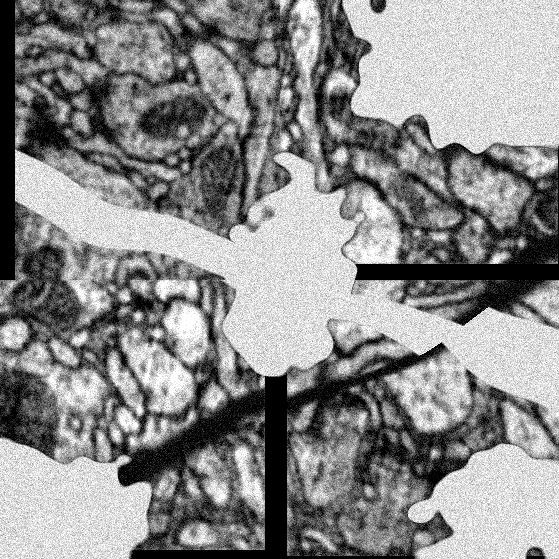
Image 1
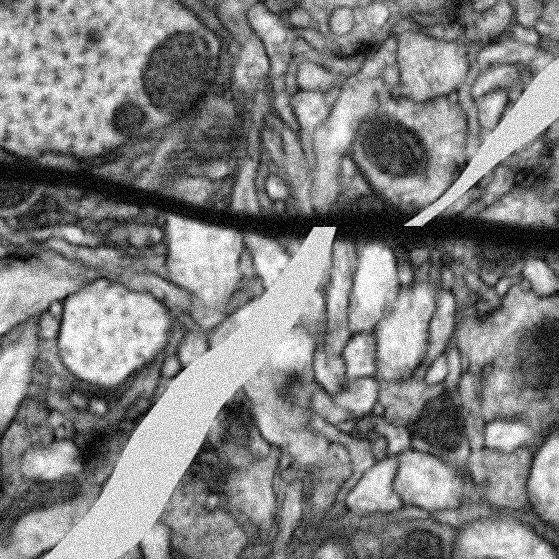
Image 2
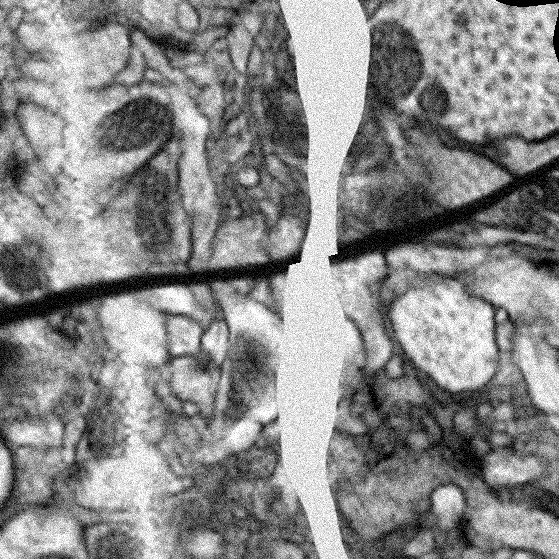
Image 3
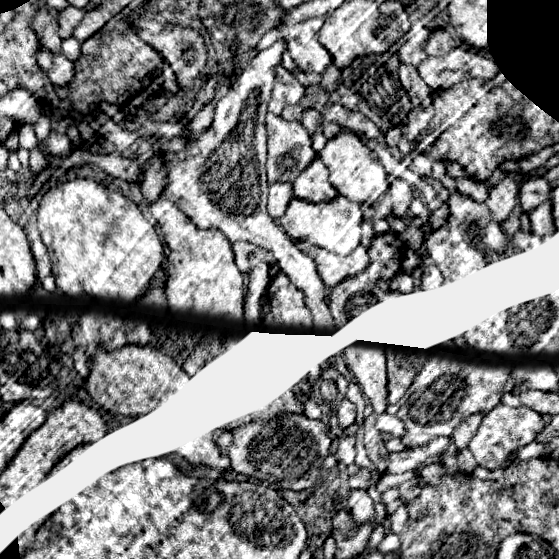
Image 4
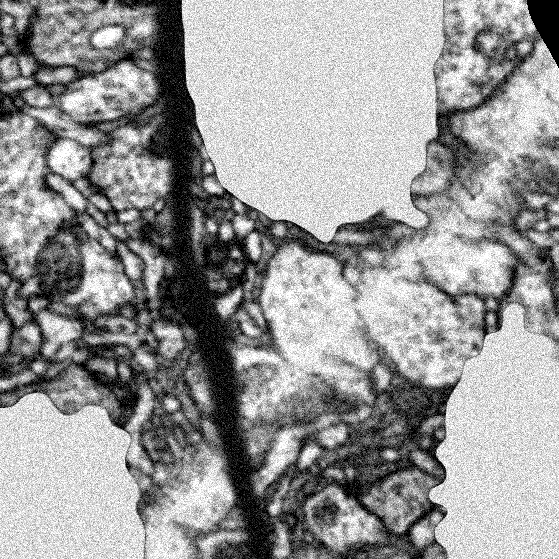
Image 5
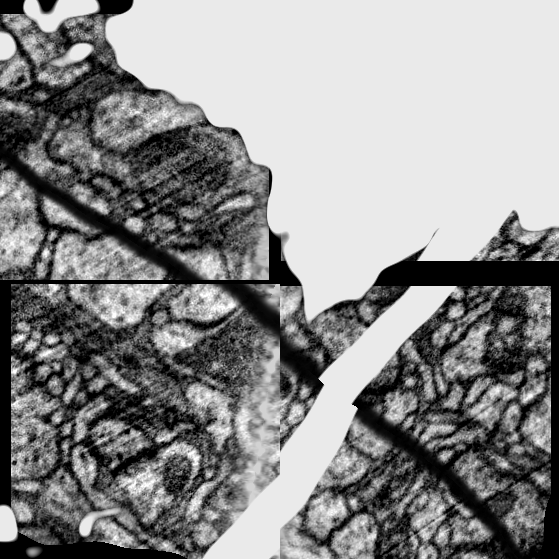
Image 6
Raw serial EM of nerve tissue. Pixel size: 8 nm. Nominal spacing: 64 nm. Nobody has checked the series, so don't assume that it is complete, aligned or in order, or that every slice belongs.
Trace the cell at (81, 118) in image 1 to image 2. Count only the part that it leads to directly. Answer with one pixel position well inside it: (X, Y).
(503, 180)

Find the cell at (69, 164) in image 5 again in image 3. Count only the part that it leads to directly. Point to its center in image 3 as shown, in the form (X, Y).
(43, 127)

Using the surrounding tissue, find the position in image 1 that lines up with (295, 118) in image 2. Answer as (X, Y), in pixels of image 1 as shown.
(279, 92)

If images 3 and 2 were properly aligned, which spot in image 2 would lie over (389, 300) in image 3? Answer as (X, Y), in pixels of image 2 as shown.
(172, 306)

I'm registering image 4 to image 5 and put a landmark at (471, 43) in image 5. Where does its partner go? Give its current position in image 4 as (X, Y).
(96, 539)

